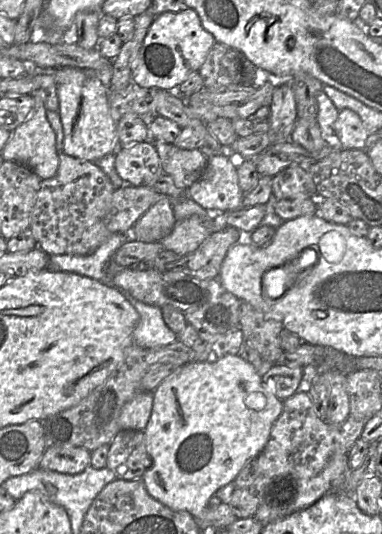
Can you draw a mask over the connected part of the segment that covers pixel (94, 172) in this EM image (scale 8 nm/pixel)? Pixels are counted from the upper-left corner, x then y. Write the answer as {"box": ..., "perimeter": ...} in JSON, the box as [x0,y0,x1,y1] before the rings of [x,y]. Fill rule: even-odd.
{"box":[30,152,115,255],"perimeter":[[[58,152],[57,174],[41,181],[31,214],[30,229],[38,242],[38,248],[47,255],[93,254],[111,232],[106,226],[115,186],[109,177],[94,163]]]}

